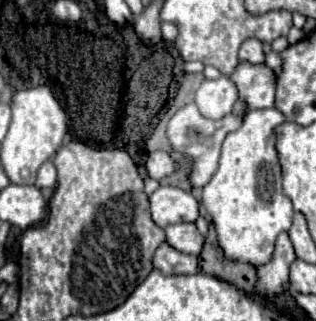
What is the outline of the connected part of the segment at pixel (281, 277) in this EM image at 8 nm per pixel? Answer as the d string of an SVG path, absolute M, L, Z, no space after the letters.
M280 233L276 239L276 247L272 259L258 267L258 291L264 295L280 293L288 287L288 269L296 259L292 243L286 233Z

